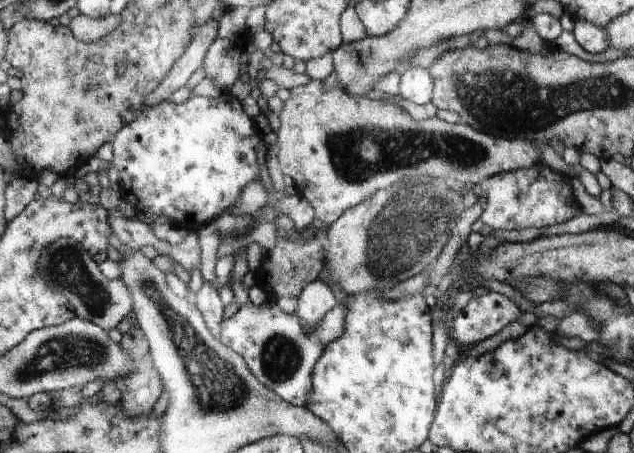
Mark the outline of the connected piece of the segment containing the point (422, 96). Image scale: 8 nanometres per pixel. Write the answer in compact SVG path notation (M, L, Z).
M410 65L400 74L400 98L417 105L427 105L432 101L434 81L429 69Z

